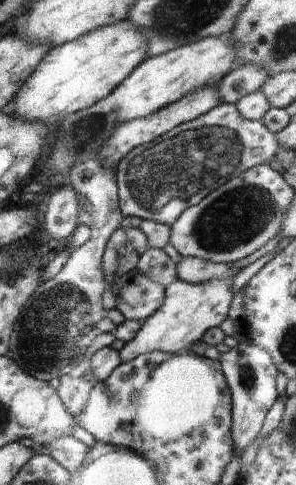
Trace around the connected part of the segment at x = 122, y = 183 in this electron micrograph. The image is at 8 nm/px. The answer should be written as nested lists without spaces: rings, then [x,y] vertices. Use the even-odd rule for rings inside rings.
[[[221,102],[207,114],[181,124],[123,156],[115,172],[120,212],[124,218],[131,216],[171,227],[185,208],[198,204],[215,188],[223,186],[249,168],[268,165],[269,160],[276,156],[278,146],[275,134],[263,122],[245,118],[235,104]]]

